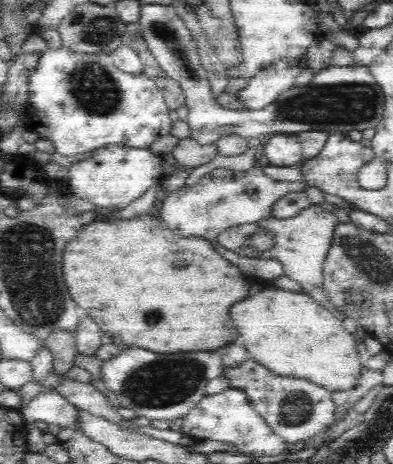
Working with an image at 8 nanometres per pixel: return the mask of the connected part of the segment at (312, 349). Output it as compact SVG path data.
M269 285L265 291L257 289L255 295L249 299L235 303L231 307L231 319L239 331L239 343L247 349L249 359L261 363L275 375L285 375L293 379L307 379L319 387L325 387L329 393L335 391L349 391L359 383L361 371L365 369L365 359L357 353L357 339L349 335L343 327L343 321L321 303L315 303L311 295L283 291L279 287Z

